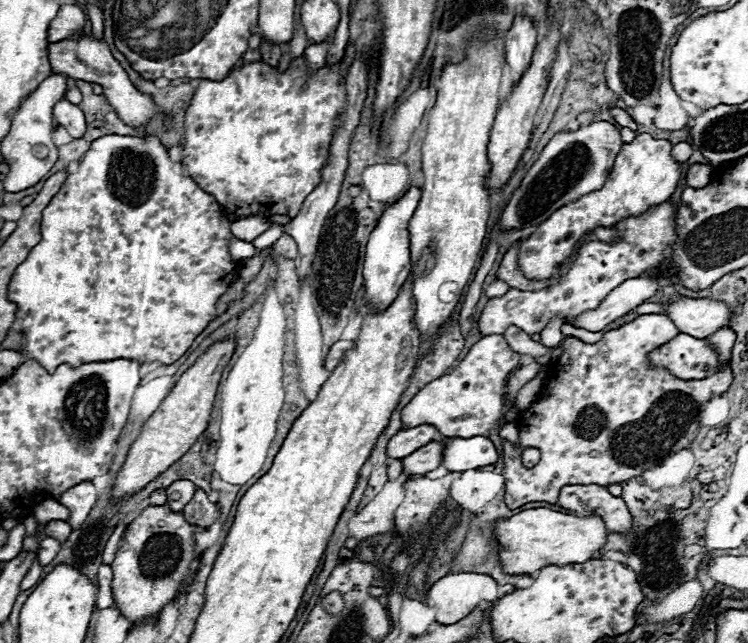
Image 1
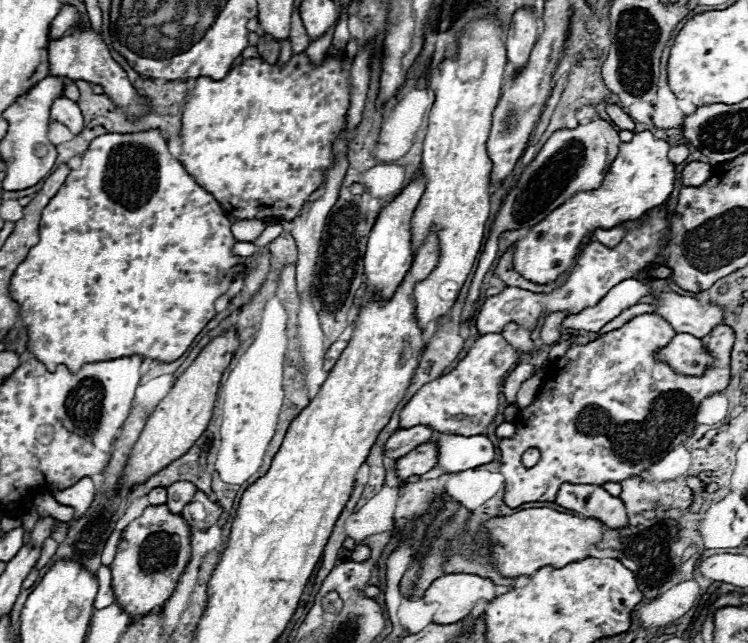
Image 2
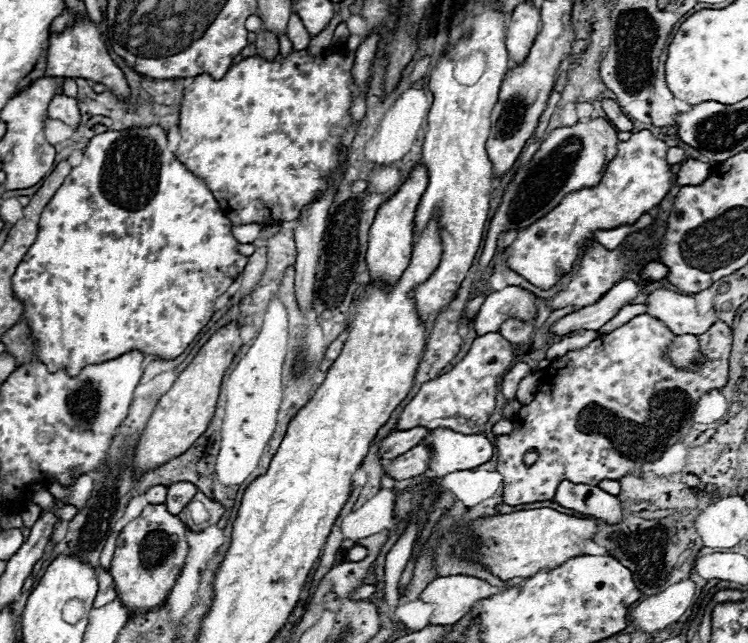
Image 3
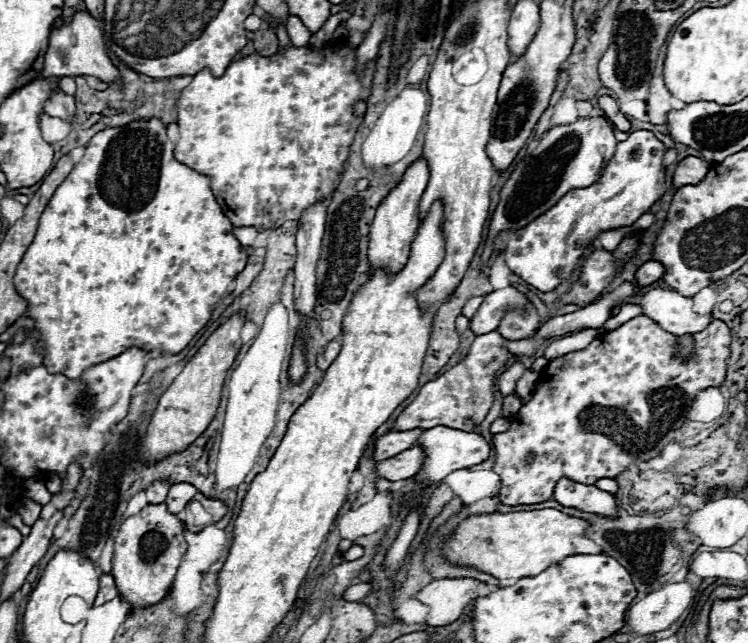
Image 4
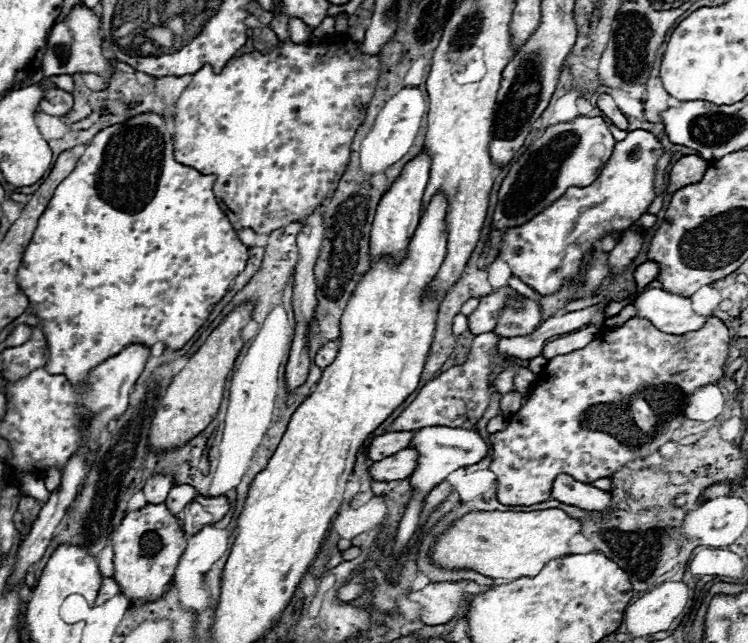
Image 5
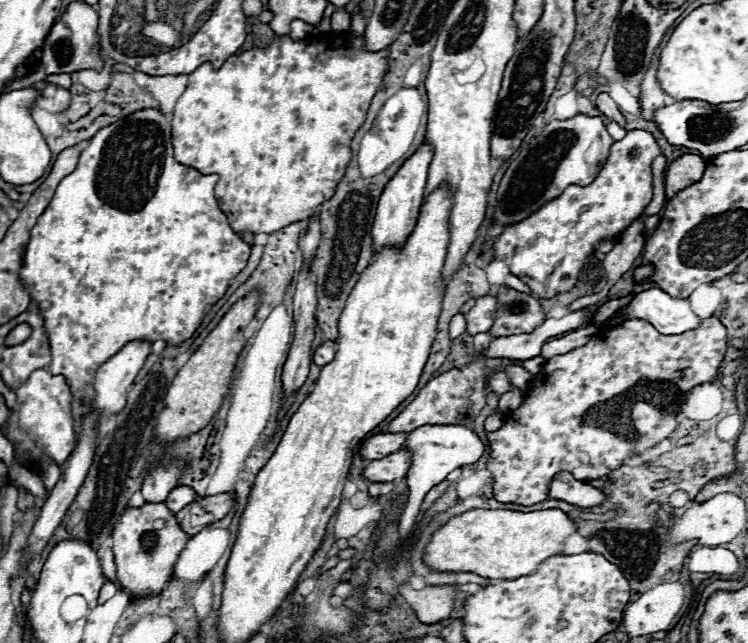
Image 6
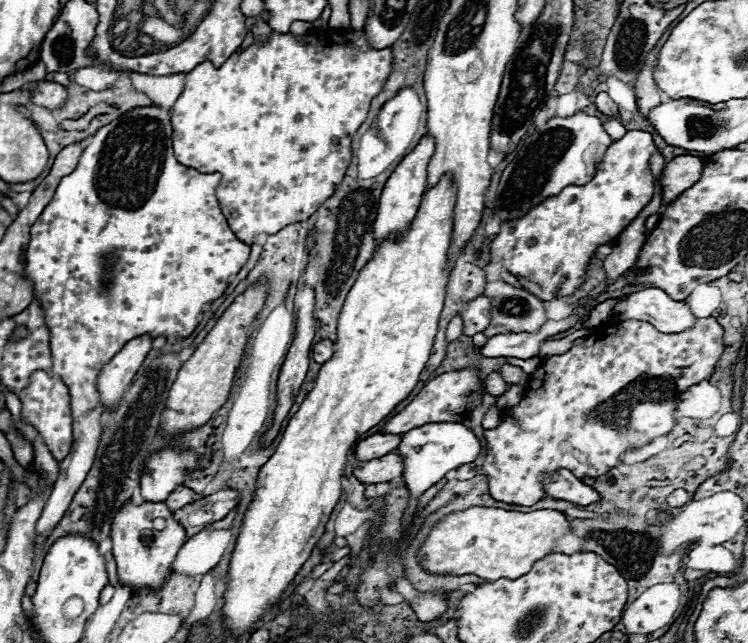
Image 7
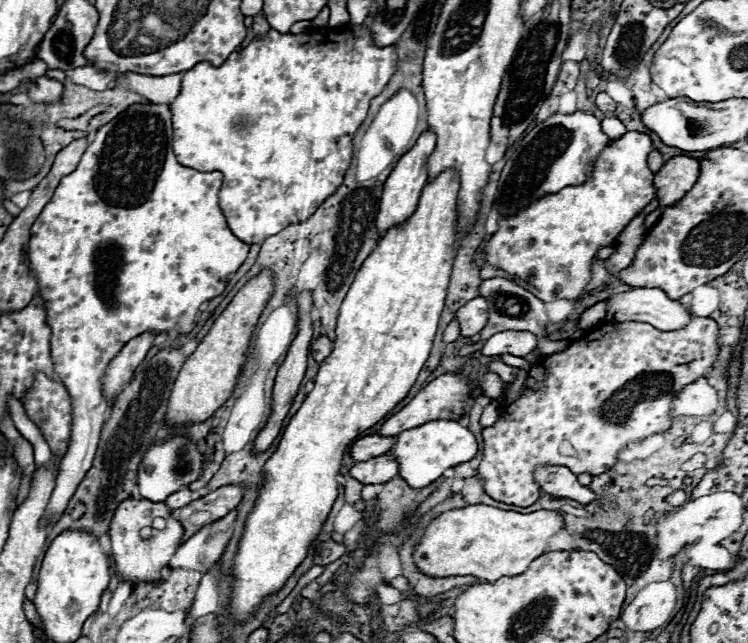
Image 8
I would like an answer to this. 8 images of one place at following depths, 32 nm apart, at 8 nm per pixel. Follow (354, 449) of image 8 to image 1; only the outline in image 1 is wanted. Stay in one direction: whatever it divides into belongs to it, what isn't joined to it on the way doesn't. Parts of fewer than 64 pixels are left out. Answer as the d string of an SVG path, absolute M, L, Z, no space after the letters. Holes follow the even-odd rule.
M428 424L406 428L406 430L396 432L390 438L386 454L388 454L388 458L404 458L410 452L418 450L420 446L424 446L428 442L434 442L438 438L440 438L440 432L434 426L428 426Z

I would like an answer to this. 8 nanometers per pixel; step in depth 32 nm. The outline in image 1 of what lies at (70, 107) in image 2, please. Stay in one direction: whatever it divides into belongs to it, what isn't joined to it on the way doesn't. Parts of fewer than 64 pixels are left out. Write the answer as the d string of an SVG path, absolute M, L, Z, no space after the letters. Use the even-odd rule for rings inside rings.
M60 100L56 102L54 110L52 110L52 118L62 124L72 136L82 136L82 132L86 132L86 120L84 120L84 112L68 102L68 100Z

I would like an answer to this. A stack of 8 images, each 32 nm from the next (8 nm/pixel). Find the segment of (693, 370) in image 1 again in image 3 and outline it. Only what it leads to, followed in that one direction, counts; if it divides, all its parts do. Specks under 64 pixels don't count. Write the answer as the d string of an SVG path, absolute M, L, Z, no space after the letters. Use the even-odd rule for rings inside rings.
M682 334L674 338L674 344L668 352L670 360L674 360L674 364L682 366L682 368L690 368L694 362L700 360L700 352L698 352L698 340L692 334Z

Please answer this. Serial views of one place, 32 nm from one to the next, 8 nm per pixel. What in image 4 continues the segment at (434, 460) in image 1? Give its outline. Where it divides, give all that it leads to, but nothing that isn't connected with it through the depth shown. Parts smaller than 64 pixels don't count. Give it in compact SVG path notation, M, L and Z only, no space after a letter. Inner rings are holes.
M414 446L410 450L404 450L392 458L386 458L382 462L376 464L376 474L378 478L386 478L386 480L406 480L412 478L420 466L422 466L422 458L424 452Z

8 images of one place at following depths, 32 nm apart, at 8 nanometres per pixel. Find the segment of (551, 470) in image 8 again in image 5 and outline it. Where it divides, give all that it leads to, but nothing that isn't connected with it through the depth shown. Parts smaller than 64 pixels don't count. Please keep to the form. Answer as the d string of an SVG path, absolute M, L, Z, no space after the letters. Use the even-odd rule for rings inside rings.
M560 474L552 484L552 498L570 506L580 506L582 510L608 510L610 494L574 480L568 474Z

